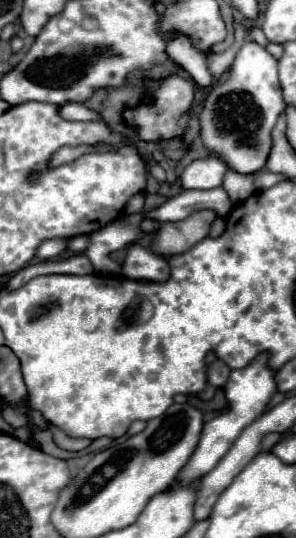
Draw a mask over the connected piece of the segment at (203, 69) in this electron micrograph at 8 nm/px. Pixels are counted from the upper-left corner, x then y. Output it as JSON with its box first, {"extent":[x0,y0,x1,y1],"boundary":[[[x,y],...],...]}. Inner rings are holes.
{"extent":[161,31,213,87],"boundary":[[[163,31],[161,37],[165,39],[165,47],[167,47],[167,55],[181,65],[199,87],[209,87],[213,85],[213,75],[209,71],[209,55],[211,51],[201,51],[199,47],[195,47],[195,43],[177,31]]]}

